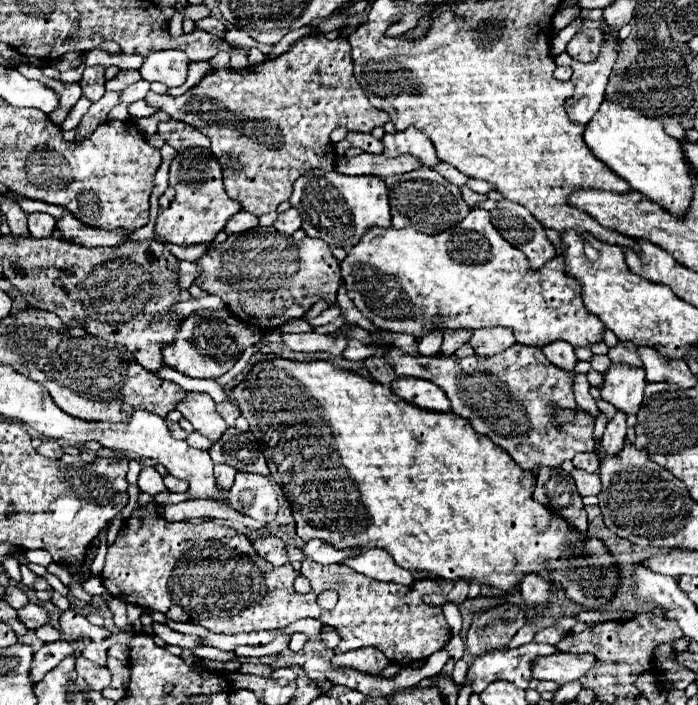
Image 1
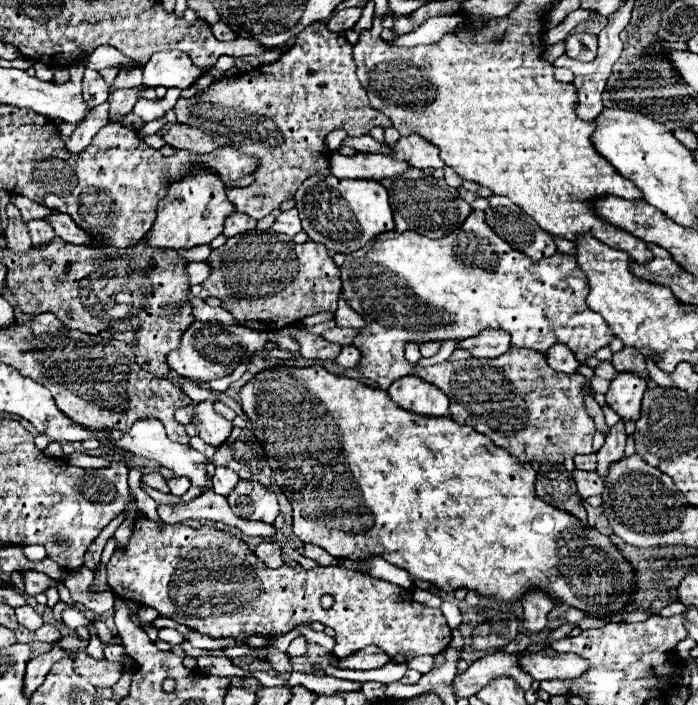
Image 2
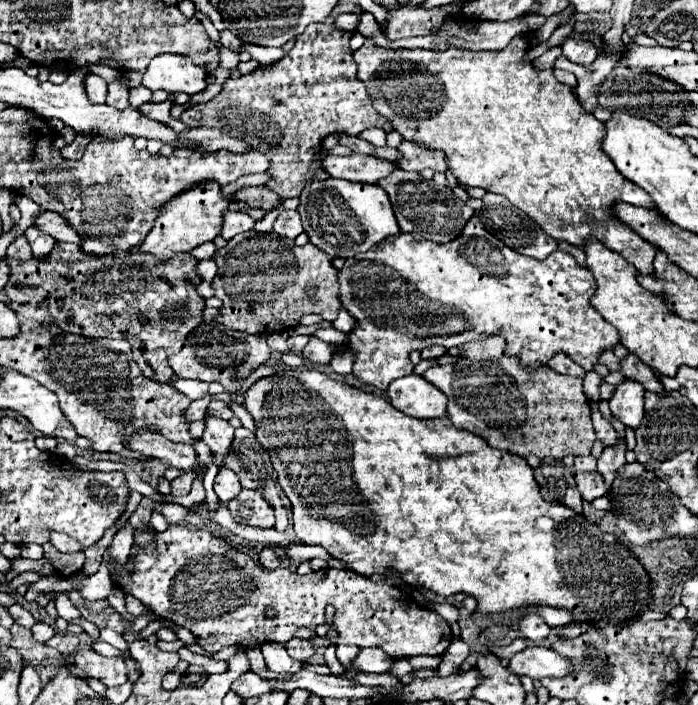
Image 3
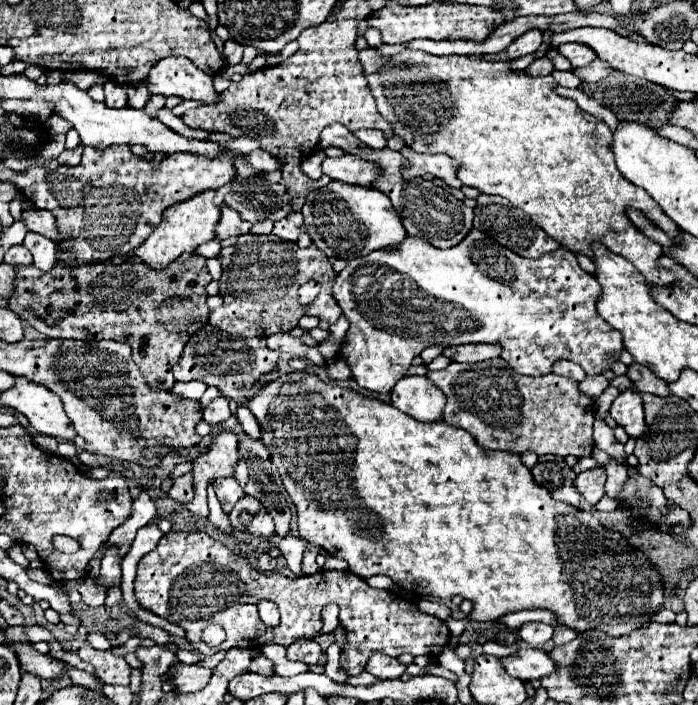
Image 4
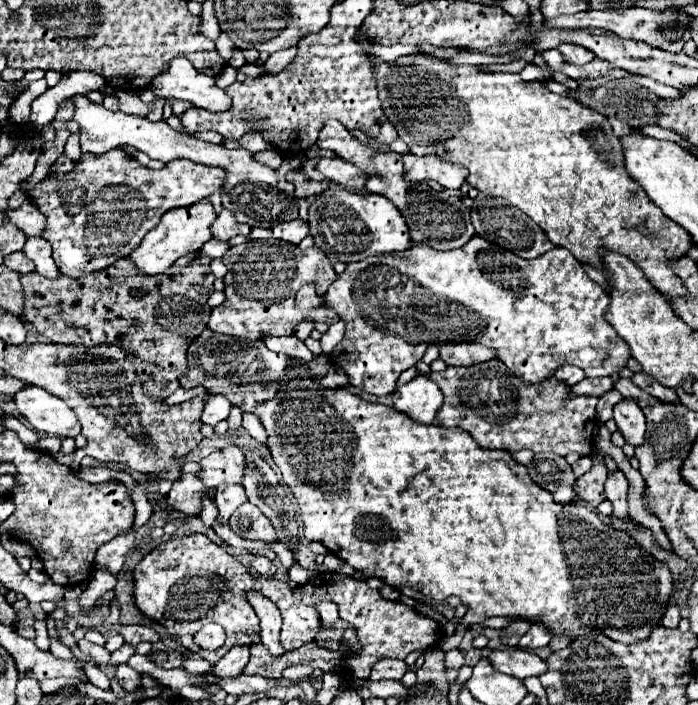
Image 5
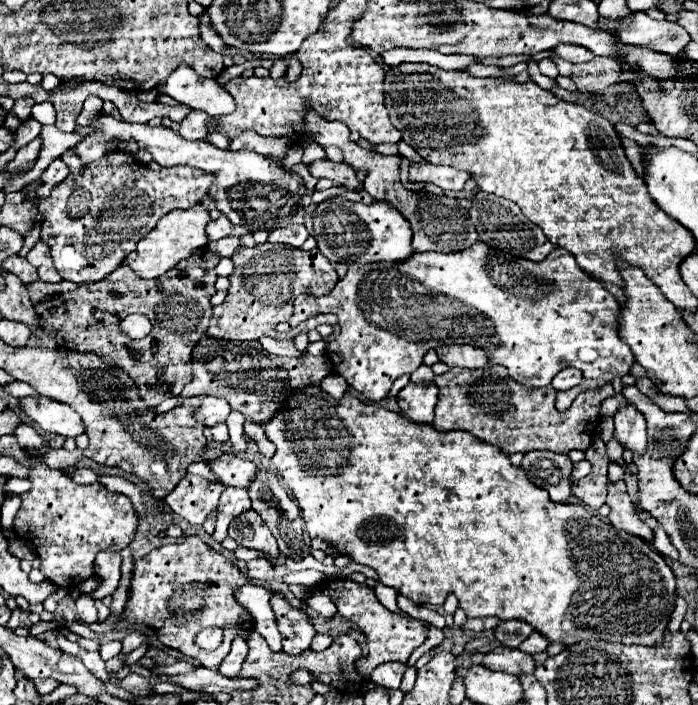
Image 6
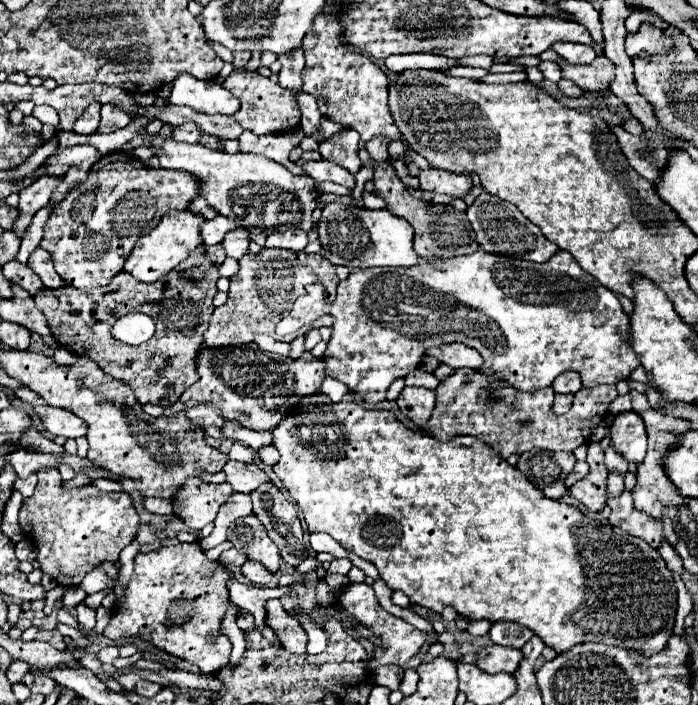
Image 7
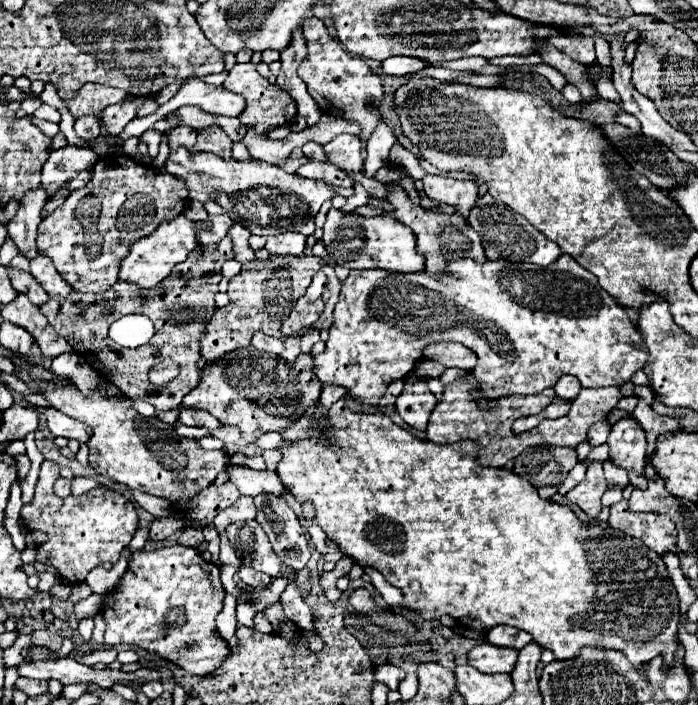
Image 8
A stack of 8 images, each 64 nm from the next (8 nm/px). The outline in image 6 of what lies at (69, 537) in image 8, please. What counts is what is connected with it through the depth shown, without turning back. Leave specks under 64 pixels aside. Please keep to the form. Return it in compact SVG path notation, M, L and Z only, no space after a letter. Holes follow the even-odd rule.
M36 464L28 480L34 488L22 494L20 512L14 518L14 534L30 542L44 566L44 576L60 588L78 588L94 574L94 558L100 550L116 546L126 548L138 528L138 518L128 496L108 492L100 484L76 486L70 476L60 470L50 470L46 464Z

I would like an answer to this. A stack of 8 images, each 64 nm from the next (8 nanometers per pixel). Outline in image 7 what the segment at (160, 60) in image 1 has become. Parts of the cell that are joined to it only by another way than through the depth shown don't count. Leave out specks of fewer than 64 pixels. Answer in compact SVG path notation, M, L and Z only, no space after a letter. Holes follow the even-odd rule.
M180 74L172 82L169 102L176 106L190 106L204 114L236 114L240 110L240 100L222 84L198 80L190 74Z

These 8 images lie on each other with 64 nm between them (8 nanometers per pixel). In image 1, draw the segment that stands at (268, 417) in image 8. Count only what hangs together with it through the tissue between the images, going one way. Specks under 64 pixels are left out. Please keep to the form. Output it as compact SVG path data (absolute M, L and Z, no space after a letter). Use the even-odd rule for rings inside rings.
M198 314L188 316L180 330L176 332L176 342L166 346L162 350L164 356L164 364L190 376L190 378L220 378L222 374L226 374L238 360L238 354L242 354L248 346L254 346L262 340L262 332L256 326L250 324L226 324L222 320L216 318L204 318Z

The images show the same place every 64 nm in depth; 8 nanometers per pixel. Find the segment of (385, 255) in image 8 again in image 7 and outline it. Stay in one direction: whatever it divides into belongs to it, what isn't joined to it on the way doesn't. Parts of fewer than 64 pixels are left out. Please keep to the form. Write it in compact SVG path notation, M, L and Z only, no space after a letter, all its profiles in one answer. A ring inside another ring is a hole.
M326 204L322 222L316 226L322 242L322 256L334 266L368 268L368 266L404 266L416 264L418 254L412 248L412 226L388 210L368 210L344 204Z

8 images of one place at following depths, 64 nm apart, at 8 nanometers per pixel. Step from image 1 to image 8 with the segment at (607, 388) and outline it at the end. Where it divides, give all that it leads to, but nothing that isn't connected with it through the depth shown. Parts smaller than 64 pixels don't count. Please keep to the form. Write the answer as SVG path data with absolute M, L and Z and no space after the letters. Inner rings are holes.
M622 418L612 426L608 436L610 460L638 476L644 474L646 468L646 436L634 418Z

